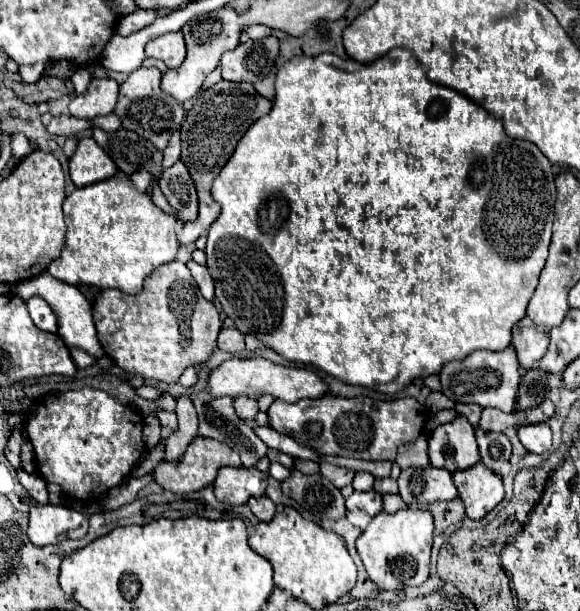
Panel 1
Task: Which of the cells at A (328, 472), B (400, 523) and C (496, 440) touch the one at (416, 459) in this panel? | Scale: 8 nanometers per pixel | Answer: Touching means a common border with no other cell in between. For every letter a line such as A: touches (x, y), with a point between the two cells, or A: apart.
A: apart
B: apart
C: apart

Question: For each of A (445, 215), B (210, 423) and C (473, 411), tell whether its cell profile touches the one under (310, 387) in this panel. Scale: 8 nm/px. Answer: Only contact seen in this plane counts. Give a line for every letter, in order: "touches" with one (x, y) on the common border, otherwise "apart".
A: touches (306, 365)
B: touches (220, 395)
C: apart

